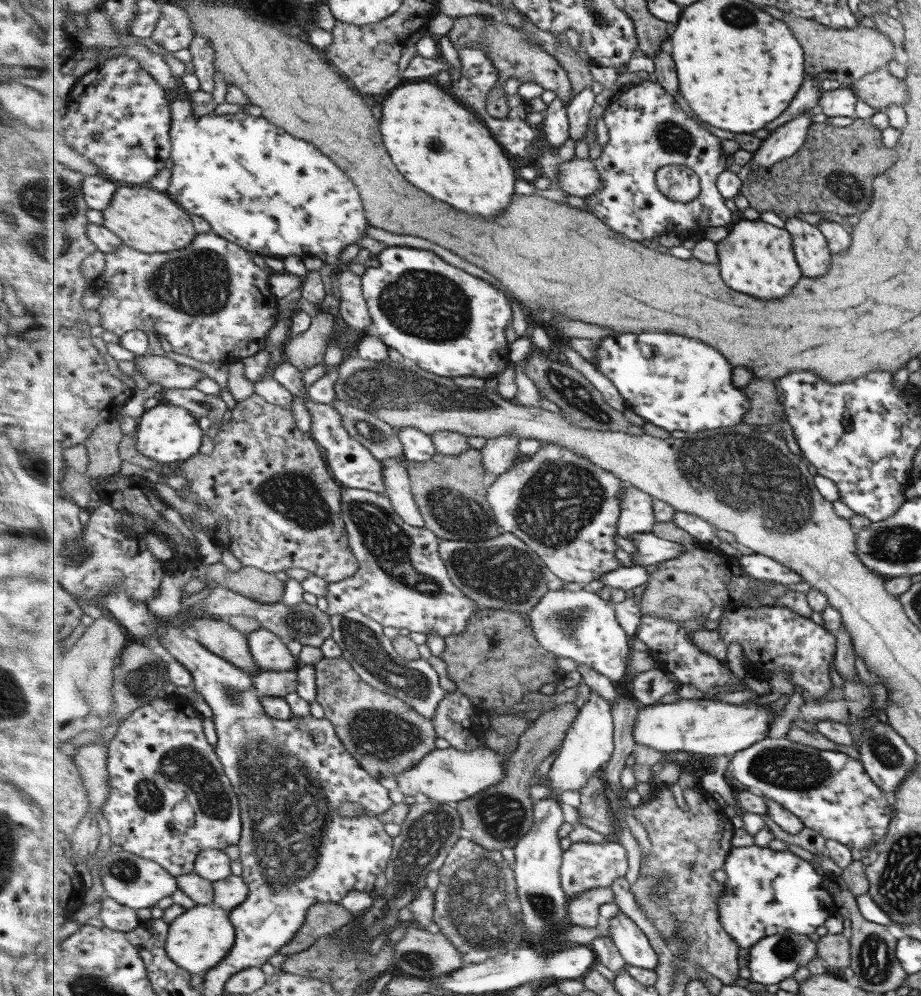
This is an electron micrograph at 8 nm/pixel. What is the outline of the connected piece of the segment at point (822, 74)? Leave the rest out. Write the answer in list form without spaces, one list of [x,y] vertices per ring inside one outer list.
[[[783,11],[783,20],[789,24],[791,30],[798,37],[806,55],[806,75],[813,79],[835,80],[842,86],[851,87],[859,78],[887,66],[894,59],[895,46],[887,36],[883,36],[877,29],[860,24],[855,28],[827,28],[811,19],[803,18]]]

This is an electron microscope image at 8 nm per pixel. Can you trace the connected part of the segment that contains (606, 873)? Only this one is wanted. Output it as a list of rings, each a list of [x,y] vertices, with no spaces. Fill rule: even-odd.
[[[614,838],[605,844],[571,843],[563,855],[563,889],[569,899],[573,899],[594,888],[611,887],[617,878],[626,876],[629,866],[627,848]]]

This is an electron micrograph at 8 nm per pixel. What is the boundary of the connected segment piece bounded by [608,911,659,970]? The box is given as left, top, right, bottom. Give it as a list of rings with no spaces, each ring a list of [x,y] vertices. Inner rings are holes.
[[[622,911],[608,920],[611,936],[627,964],[656,970],[659,955],[645,931]]]

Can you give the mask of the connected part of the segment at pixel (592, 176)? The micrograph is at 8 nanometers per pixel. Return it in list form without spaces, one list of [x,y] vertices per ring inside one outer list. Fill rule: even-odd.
[[[576,156],[567,162],[559,164],[559,188],[568,196],[593,197],[604,188],[596,161],[579,159]]]

